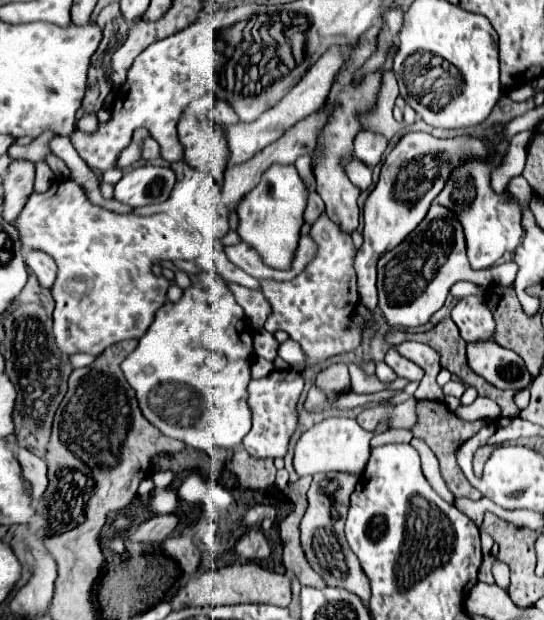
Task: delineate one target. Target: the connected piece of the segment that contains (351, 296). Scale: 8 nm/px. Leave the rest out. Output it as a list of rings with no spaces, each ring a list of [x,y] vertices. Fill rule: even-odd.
[[[320,215],[320,219],[312,225],[310,235],[316,239],[320,251],[316,259],[304,269],[304,273],[300,273],[300,277],[292,279],[290,283],[262,283],[262,293],[274,311],[268,317],[264,329],[270,333],[282,329],[290,335],[290,339],[298,341],[306,353],[308,367],[342,351],[350,351],[360,343],[360,329],[344,331],[358,305],[356,271],[352,267],[352,239],[350,235],[344,235],[340,227],[336,227],[336,223],[332,223],[326,215]]]

